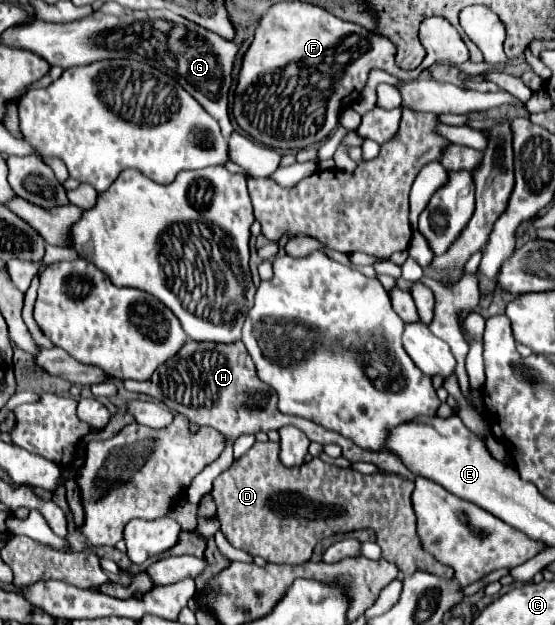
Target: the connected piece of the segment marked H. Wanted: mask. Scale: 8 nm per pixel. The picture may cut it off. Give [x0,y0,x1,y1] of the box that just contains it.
[125,340,415,504]

